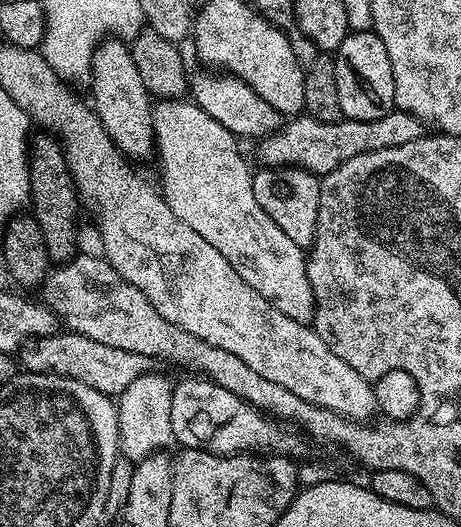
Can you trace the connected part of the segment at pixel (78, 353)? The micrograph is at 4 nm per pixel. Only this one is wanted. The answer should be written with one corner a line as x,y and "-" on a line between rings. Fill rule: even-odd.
71,331
31,338
20,346
18,361
29,373
53,373
66,379
78,379
78,383
86,383
86,387
94,387
94,391
113,399
119,398
134,379
150,369
149,358
134,351
121,351
119,347
106,347
106,343
94,343
94,339

